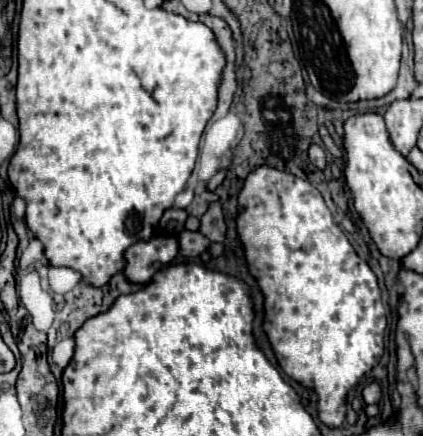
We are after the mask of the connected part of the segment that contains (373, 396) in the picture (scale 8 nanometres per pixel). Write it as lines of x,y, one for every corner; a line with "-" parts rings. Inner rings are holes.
374,381
374,383
368,383
364,389
362,389
362,399
364,403
378,403
380,399
380,385

